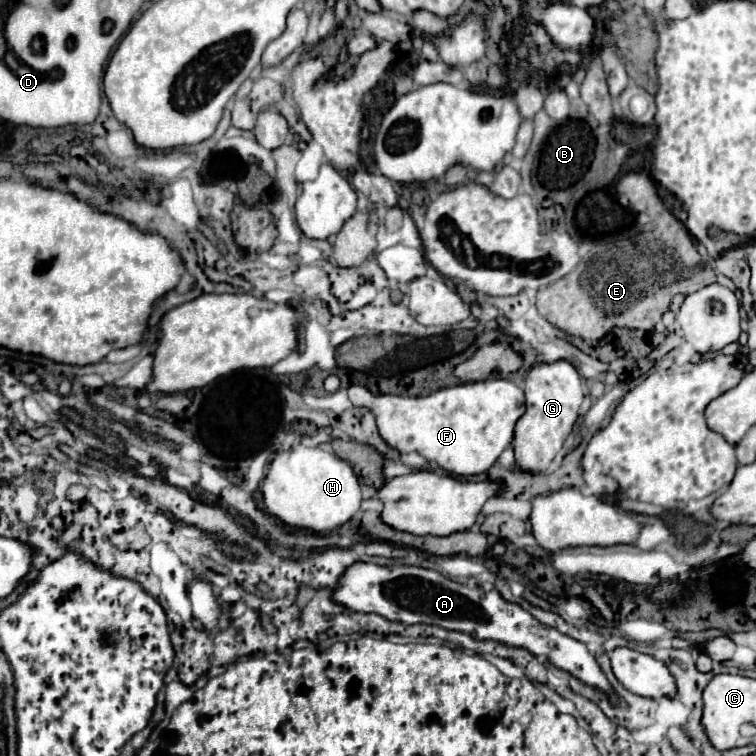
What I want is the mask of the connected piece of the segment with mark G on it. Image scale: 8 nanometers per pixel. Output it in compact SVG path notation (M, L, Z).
M558 360L552 364L544 362L544 364L534 366L528 372L524 394L526 394L526 412L518 420L516 432L514 432L516 464L524 470L544 472L554 460L556 452L562 448L566 436L574 428L578 410L584 398L582 378L576 372L576 368L566 360Z

